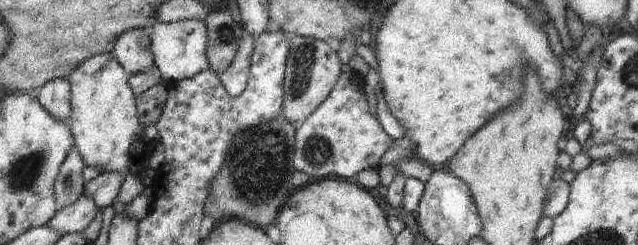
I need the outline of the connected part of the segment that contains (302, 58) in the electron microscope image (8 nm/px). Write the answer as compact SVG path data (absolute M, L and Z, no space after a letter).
M298 35L288 39L289 53L285 64L284 100L281 114L291 124L298 126L305 121L305 118L312 116L317 106L320 106L329 96L342 73L342 63L338 52L333 50L327 42Z

